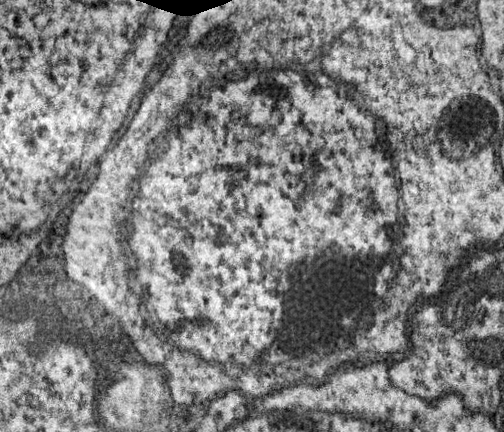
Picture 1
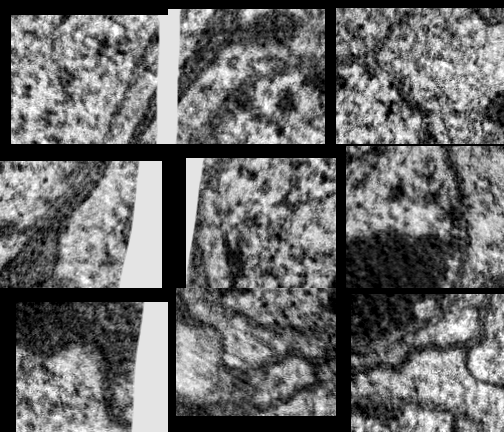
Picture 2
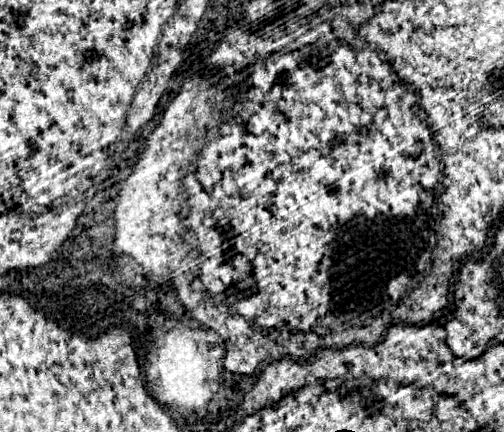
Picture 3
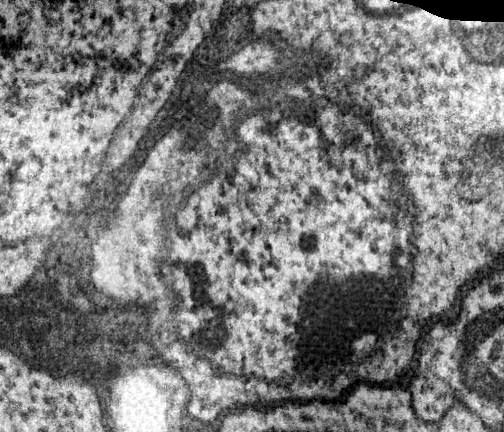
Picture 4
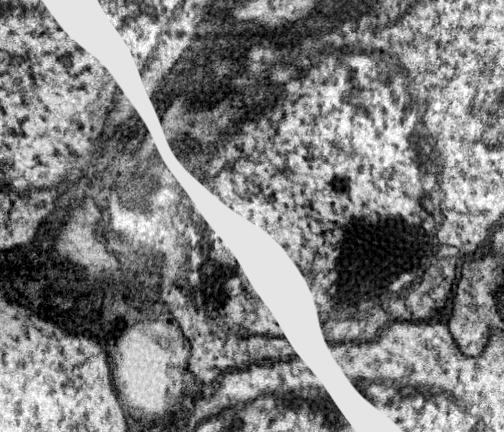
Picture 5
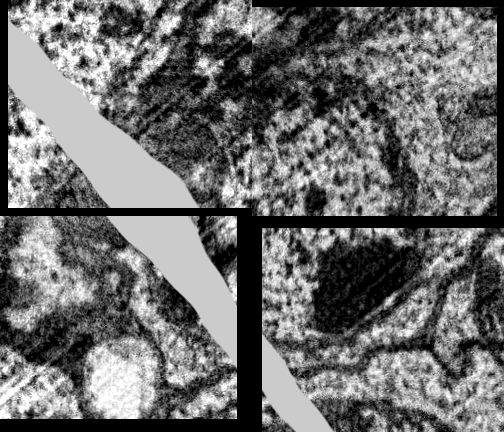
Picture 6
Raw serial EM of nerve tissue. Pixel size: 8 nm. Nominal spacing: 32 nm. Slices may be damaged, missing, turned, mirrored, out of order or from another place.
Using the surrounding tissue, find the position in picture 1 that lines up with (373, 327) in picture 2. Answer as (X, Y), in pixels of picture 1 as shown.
(305, 340)

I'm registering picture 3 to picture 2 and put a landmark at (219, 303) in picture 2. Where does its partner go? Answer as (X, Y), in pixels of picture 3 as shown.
(220, 308)

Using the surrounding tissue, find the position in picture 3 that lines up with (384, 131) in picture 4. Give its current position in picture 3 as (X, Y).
(400, 71)

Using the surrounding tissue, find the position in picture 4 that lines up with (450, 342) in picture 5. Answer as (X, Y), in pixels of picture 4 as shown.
(409, 405)

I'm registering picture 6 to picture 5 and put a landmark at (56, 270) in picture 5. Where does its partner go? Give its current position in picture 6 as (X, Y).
(18, 288)

